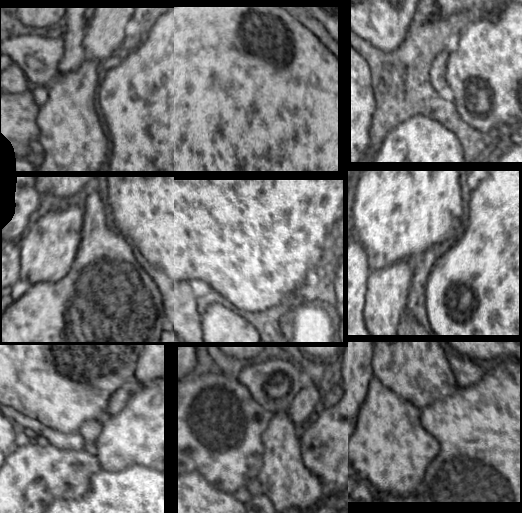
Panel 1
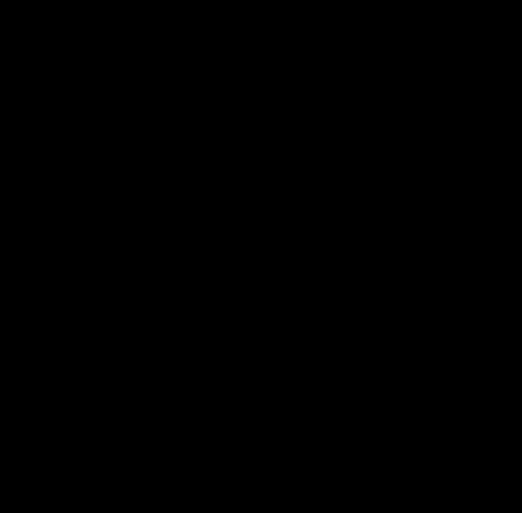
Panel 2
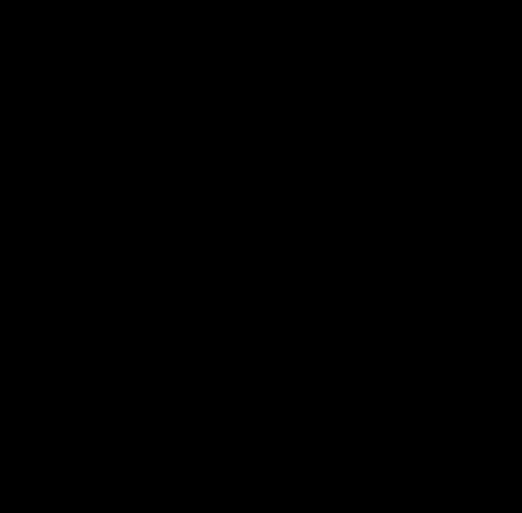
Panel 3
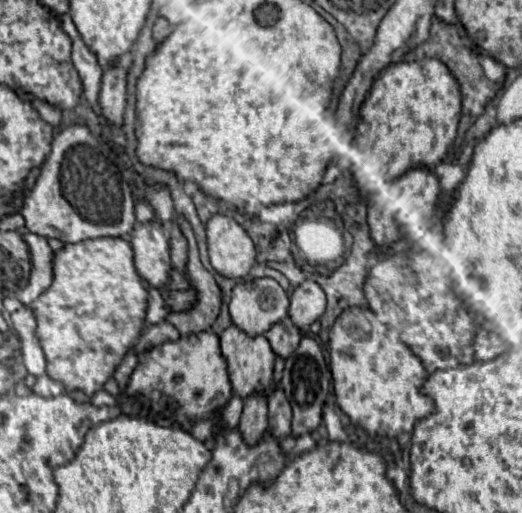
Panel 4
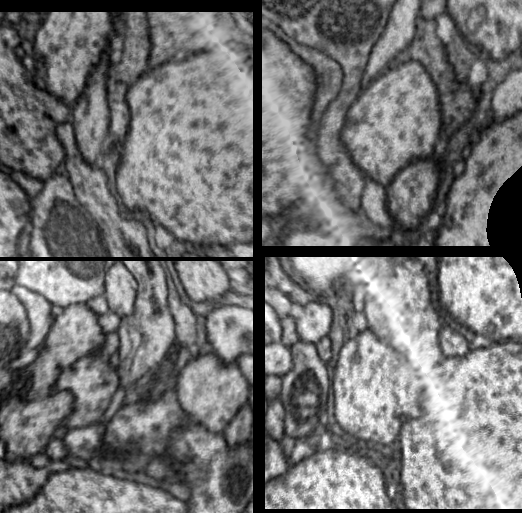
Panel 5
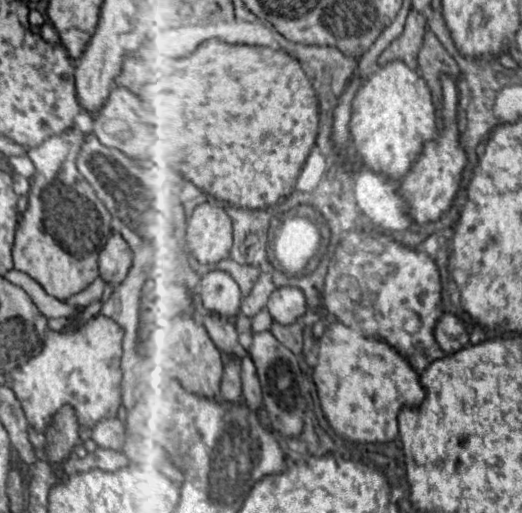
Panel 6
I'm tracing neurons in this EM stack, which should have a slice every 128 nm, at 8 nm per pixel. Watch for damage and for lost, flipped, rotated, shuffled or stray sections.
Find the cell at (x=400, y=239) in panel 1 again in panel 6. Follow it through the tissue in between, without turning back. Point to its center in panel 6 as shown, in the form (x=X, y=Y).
(x=393, y=113)

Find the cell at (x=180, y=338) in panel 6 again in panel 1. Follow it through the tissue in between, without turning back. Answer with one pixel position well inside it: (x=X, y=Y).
(x=285, y=479)

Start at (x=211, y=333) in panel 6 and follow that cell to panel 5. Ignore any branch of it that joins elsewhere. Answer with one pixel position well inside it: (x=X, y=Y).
(x=276, y=358)

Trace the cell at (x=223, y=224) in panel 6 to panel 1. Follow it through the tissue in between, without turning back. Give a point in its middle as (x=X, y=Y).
(x=231, y=337)

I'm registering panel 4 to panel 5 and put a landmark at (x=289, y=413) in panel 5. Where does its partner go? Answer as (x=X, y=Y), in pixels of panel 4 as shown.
(x=294, y=387)

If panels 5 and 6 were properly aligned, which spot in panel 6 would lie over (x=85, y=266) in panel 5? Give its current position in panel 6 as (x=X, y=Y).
(x=81, y=250)

